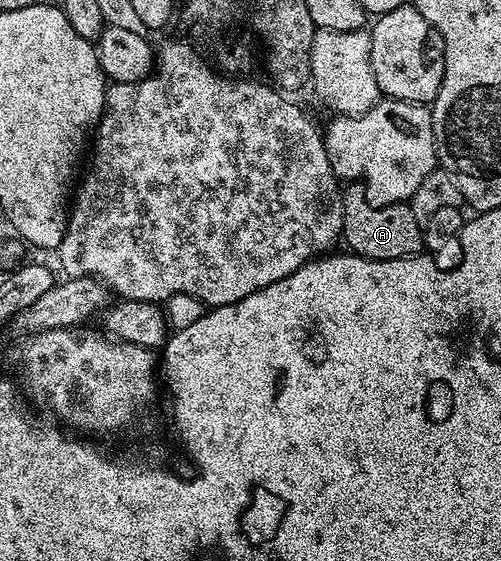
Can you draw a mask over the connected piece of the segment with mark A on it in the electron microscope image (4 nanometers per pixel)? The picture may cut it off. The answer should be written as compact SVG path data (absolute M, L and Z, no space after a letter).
M352 183L343 190L344 232L342 241L358 257L371 261L389 261L403 257L415 257L425 248L422 226L414 219L411 204L374 207L368 201L368 194L359 184Z

